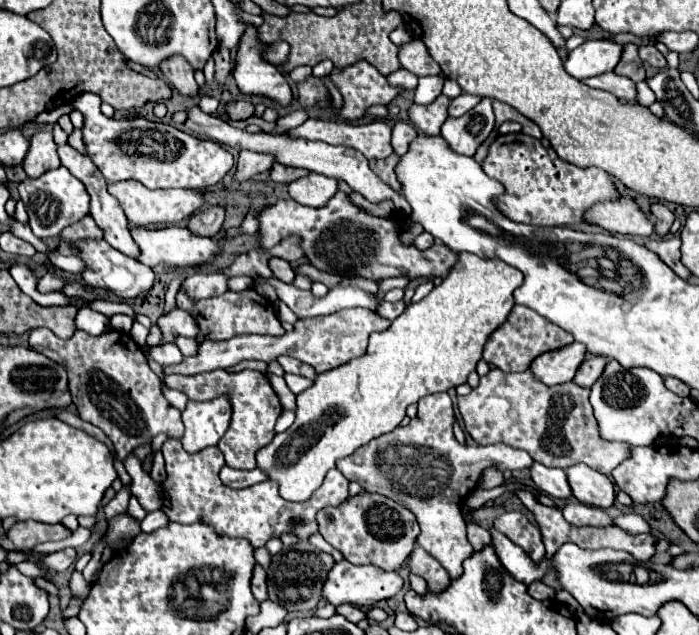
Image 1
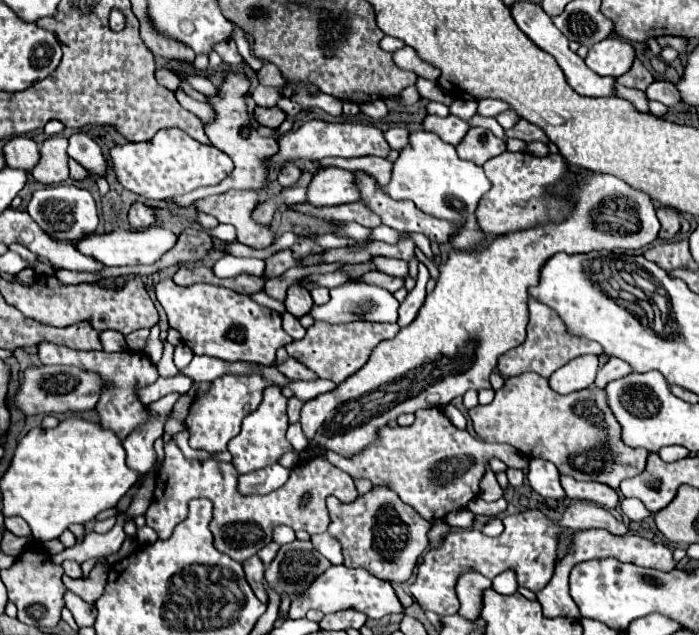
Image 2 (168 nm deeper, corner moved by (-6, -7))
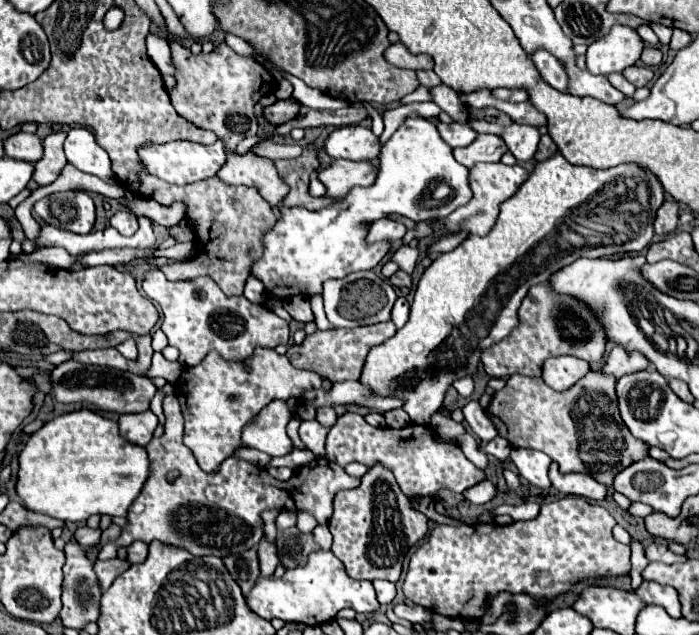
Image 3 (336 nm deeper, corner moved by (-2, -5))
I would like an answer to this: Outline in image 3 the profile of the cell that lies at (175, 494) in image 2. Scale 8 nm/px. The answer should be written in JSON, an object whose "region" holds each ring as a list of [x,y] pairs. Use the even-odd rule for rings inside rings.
{"region":[[[169,394],[163,400],[165,412],[165,432],[161,438],[153,438],[147,444],[147,454],[151,460],[151,478],[145,488],[133,500],[127,514],[127,526],[121,528],[119,538],[107,542],[99,560],[111,560],[117,557],[117,548],[131,546],[135,540],[151,544],[159,540],[165,546],[183,548],[193,556],[219,556],[225,558],[229,554],[245,552],[259,544],[263,538],[263,520],[261,512],[265,508],[279,508],[289,512],[309,512],[317,518],[319,524],[327,524],[333,514],[333,498],[343,488],[357,488],[361,484],[359,478],[349,476],[339,464],[327,458],[315,458],[317,468],[307,476],[307,468],[301,468],[287,482],[275,480],[251,462],[245,462],[237,456],[229,456],[221,470],[215,474],[201,472],[193,452],[183,444],[183,416],[175,394]],[[179,470],[179,478],[175,482],[167,482],[167,472]]]}

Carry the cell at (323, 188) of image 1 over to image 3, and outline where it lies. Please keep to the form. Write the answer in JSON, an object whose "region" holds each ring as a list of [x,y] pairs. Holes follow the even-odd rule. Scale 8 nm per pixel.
{"region":[[[333,160],[331,166],[319,172],[319,180],[327,188],[329,198],[343,196],[353,186],[371,186],[377,178],[377,168],[369,162],[353,160]]]}

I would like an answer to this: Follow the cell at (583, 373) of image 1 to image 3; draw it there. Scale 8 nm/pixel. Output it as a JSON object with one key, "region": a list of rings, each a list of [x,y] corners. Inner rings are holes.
{"region":[[[615,346],[609,352],[609,356],[607,356],[601,372],[603,374],[611,374],[611,376],[615,376],[619,380],[625,374],[633,374],[633,372],[639,372],[639,370],[647,370],[649,366],[651,366],[651,362],[641,352],[637,352],[637,350],[627,352],[625,348]]]}

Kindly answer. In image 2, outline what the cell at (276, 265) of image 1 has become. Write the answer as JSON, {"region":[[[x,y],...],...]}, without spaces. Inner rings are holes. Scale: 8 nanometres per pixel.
{"region":[[[301,284],[291,286],[289,292],[287,292],[285,308],[287,308],[293,316],[301,318],[303,314],[309,312],[309,306],[313,306],[313,298],[311,298],[311,294],[309,294]]]}

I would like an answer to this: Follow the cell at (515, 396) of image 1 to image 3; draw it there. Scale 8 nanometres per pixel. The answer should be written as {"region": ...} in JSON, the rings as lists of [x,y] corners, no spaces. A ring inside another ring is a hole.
{"region":[[[589,370],[575,386],[565,392],[555,392],[545,386],[541,378],[515,374],[507,386],[497,392],[487,406],[487,416],[493,420],[497,432],[513,446],[525,446],[545,452],[559,464],[561,472],[587,472],[597,482],[611,486],[613,476],[629,464],[647,456],[649,446],[637,440],[621,422],[615,378],[599,370]],[[521,420],[529,420],[527,436],[523,438]]]}

